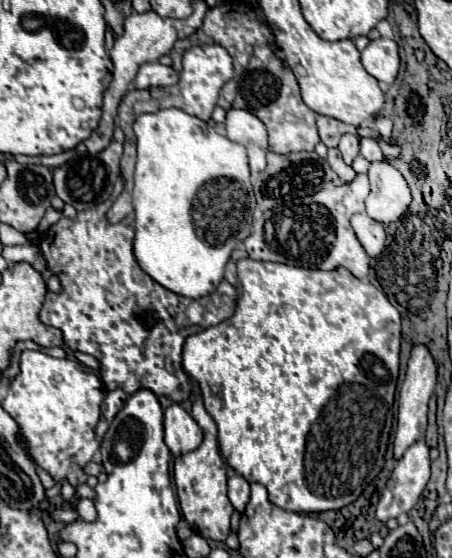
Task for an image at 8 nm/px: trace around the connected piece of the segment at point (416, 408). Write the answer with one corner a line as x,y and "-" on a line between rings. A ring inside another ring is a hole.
414,346
404,384
400,388
398,398
398,426
396,426
396,438
394,438
394,458
400,460
402,454
418,440
424,438
426,432
426,412
428,412
428,400
432,396
436,384
436,364
430,356
430,352
424,346

